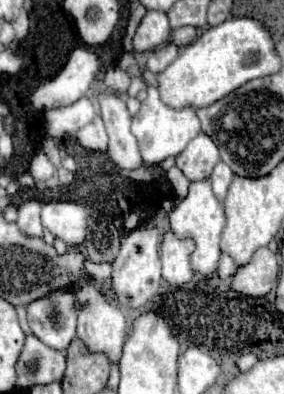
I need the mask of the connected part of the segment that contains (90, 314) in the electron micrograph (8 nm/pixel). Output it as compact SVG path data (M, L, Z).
M80 283L76 297L78 297L78 337L84 341L84 345L90 351L104 351L110 357L110 361L118 361L122 355L122 345L126 341L126 317L124 317L124 313L116 305L110 305L110 299L102 291L98 291L92 283Z

